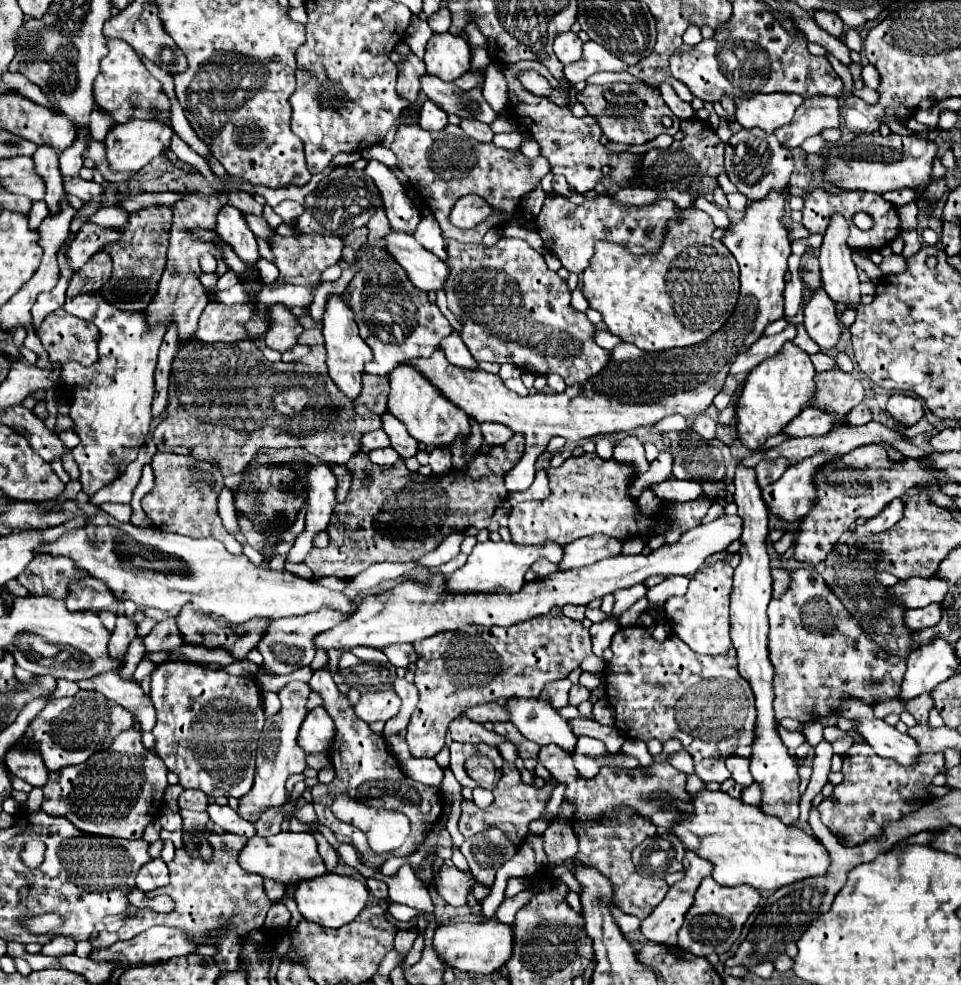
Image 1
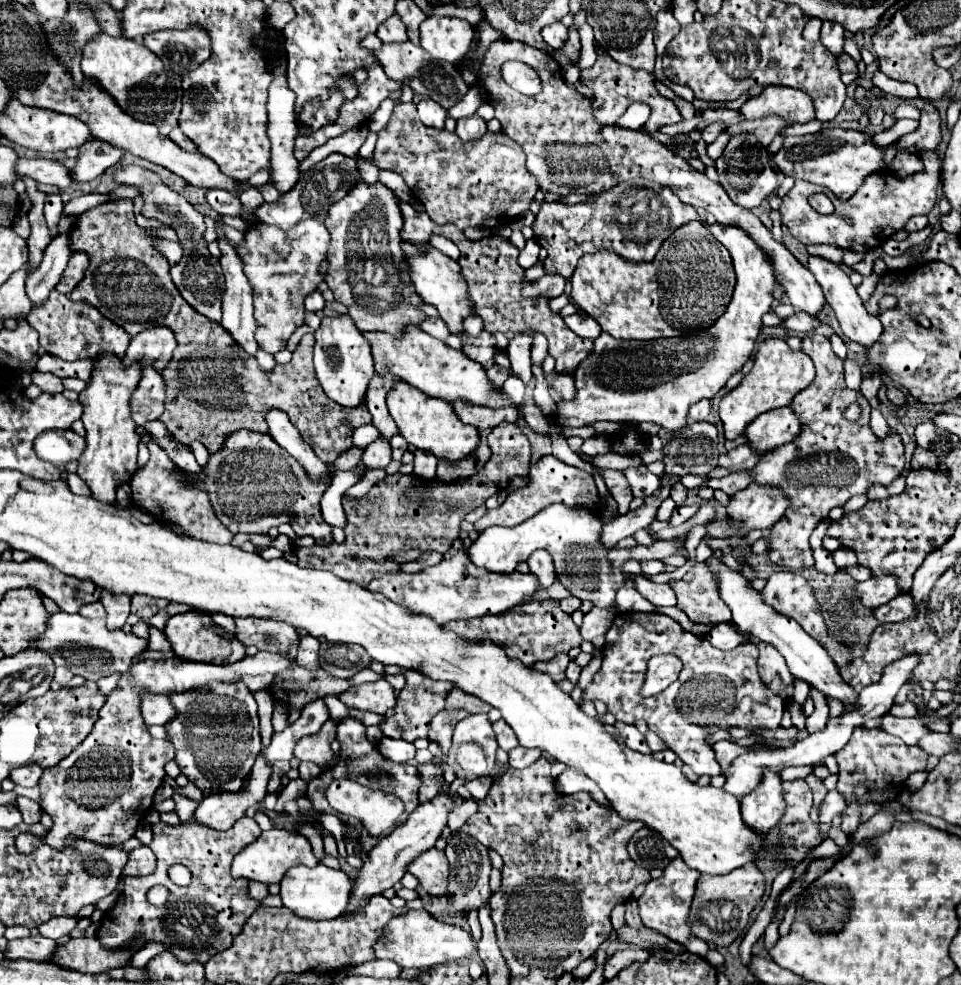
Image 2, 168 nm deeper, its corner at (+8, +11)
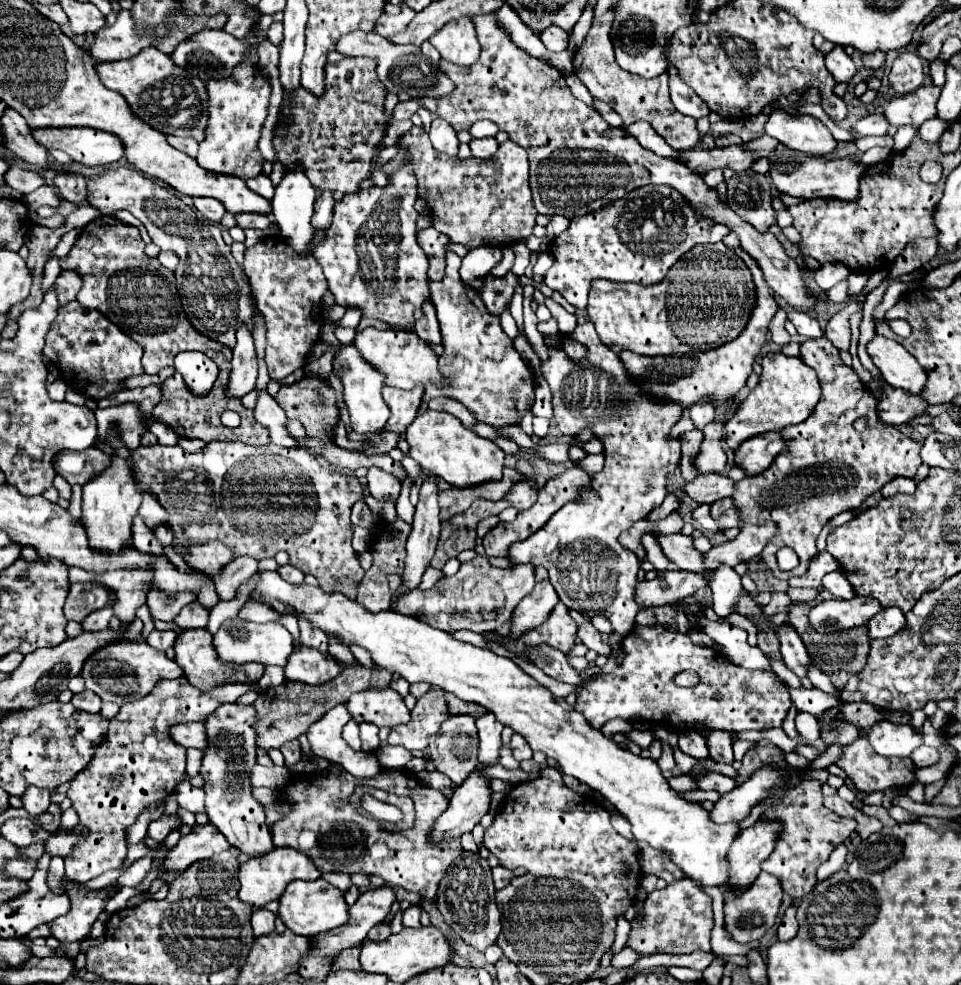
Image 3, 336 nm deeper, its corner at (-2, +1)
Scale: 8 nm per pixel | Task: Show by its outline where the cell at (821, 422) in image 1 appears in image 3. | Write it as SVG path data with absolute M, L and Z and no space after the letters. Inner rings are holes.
M766 432L762 436L754 436L742 442L734 450L734 464L742 468L746 476L756 476L772 464L772 460L780 454L784 446L786 444L778 432Z

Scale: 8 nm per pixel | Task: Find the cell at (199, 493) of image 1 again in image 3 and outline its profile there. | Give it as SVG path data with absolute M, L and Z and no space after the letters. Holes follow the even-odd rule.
M144 494L142 506L140 506L138 514L142 516L144 524L146 524L150 530L154 530L156 526L166 524L166 520L168 520L168 512L166 512L166 510L156 502L156 498L150 496L150 494Z

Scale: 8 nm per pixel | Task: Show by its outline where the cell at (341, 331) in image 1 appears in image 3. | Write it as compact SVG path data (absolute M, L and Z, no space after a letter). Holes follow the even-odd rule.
M354 344L350 346L342 346L340 356L334 360L334 368L340 372L342 382L344 382L344 402L348 406L350 412L350 426L354 432L358 434L374 434L384 430L386 420L390 418L390 408L382 398L382 386L384 386L384 376L374 370L354 348Z

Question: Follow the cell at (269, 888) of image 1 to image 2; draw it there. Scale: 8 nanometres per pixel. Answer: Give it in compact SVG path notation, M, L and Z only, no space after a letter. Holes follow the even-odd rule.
M250 882L248 886L248 894L254 898L254 900L264 900L270 892L268 892L268 886L264 886L264 882Z

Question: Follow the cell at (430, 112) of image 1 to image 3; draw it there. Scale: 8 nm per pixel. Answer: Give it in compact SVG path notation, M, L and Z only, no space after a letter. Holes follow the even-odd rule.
M434 118L432 128L430 128L430 140L434 144L436 150L448 154L448 156L456 156L458 154L458 138L454 128L450 128L450 124L446 124L446 120L442 118Z

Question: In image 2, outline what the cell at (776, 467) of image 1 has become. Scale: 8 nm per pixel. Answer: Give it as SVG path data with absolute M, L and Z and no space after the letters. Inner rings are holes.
M740 470L740 472L732 472L726 478L712 478L706 482L706 486L710 488L720 488L724 490L728 496L736 494L738 490L742 490L744 486L748 486L752 482L752 472L750 470Z

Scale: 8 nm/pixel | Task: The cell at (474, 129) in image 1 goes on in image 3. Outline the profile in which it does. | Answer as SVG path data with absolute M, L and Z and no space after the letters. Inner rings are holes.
M474 138L474 140L470 142L470 150L472 150L472 156L474 156L474 158L486 160L486 158L492 158L492 156L496 154L498 142L496 142L494 138L480 138L480 140Z

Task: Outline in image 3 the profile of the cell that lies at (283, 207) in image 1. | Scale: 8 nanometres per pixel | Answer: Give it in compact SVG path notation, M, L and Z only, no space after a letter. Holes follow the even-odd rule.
M260 172L258 176L254 176L254 180L244 180L244 182L246 182L246 186L248 186L250 190L254 190L256 194L266 196L266 200L272 200L272 196L274 196L274 186L272 186L268 174Z

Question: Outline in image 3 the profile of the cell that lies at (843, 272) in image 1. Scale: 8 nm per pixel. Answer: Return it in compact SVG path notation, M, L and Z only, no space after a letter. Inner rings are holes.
M874 336L874 340L868 342L868 354L890 386L902 388L912 396L918 396L926 386L924 368L902 344L884 336Z

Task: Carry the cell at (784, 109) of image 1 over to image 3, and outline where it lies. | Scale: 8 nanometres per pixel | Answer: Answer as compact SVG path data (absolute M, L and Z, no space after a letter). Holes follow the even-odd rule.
M774 110L766 132L780 144L798 150L806 156L828 156L836 150L836 140L830 130L814 116L792 116L782 110Z

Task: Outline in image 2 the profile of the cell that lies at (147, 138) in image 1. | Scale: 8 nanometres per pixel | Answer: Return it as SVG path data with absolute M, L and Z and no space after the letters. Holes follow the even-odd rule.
M90 138L88 142L84 142L84 146L80 146L76 166L72 168L72 176L78 182L94 180L104 170L118 164L122 156L124 156L124 150L104 142L100 138Z

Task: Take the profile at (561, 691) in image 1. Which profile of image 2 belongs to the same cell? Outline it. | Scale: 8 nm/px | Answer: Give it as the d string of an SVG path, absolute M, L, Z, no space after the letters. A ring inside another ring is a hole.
M558 654L554 660L548 660L548 662L538 662L538 664L534 664L534 670L548 674L548 676L550 676L554 682L562 682L562 680L566 678L566 676L564 676L564 670L566 670L568 662L570 662L568 654Z

